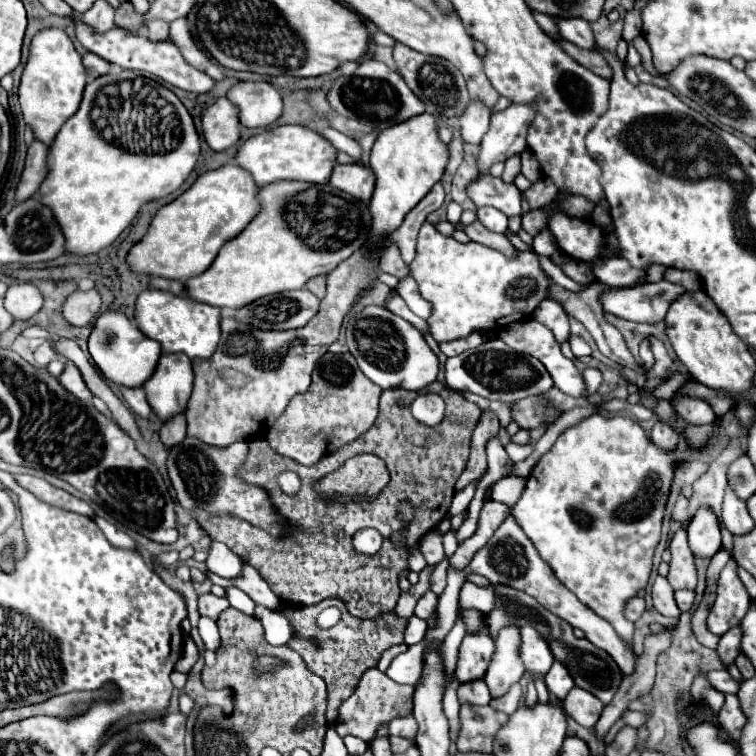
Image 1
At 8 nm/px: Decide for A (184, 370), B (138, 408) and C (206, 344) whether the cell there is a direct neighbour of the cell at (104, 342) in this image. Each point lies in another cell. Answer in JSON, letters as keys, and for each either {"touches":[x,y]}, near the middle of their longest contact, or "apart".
{"A":{"touches":[154,370]},"B":{"touches":[131,387]},"C":{"touches":[148,336]}}

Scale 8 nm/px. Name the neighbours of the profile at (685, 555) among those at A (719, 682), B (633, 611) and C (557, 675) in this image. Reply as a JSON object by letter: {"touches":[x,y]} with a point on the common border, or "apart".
{"A":"apart","B":"apart","C":"apart"}

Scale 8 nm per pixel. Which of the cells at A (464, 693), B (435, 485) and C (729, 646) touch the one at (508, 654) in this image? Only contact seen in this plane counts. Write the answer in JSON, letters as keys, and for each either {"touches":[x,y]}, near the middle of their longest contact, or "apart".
{"A":{"touches":[488,688]},"B":"apart","C":"apart"}

